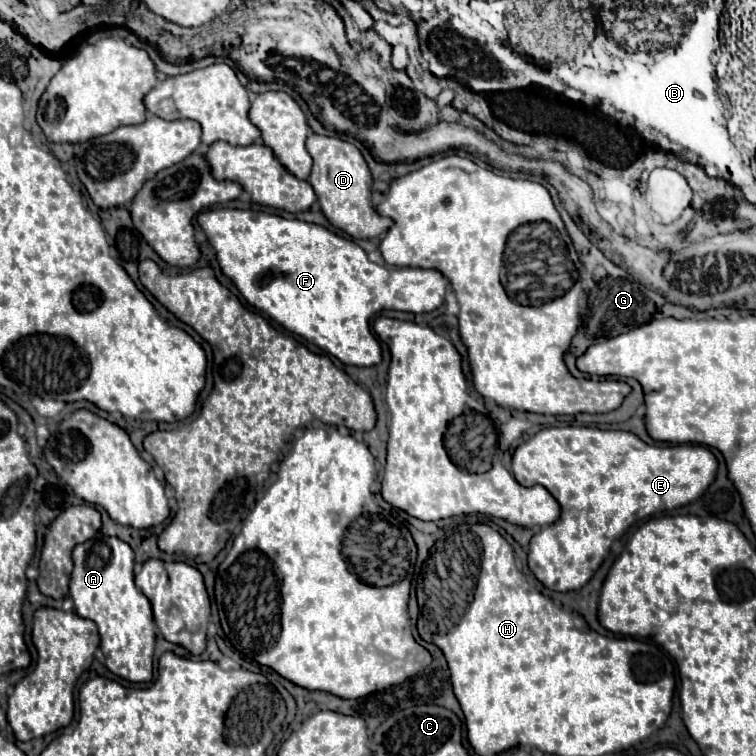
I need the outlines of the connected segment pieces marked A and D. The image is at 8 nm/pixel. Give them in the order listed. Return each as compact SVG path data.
M107 536L107 542L101 538L91 538L83 544L77 544L73 550L73 574L69 584L69 596L75 602L75 612L83 618L89 618L97 624L101 634L101 650L109 658L105 660L107 668L129 680L129 682L149 682L153 676L153 650L155 650L155 622L151 612L151 602L143 592L137 590L134 582L135 555L131 546L115 536Z
M311 134L307 138L307 152L313 158L313 170L309 182L319 198L323 214L333 226L353 238L377 238L393 226L391 218L383 218L371 204L371 172L361 150L341 138Z

